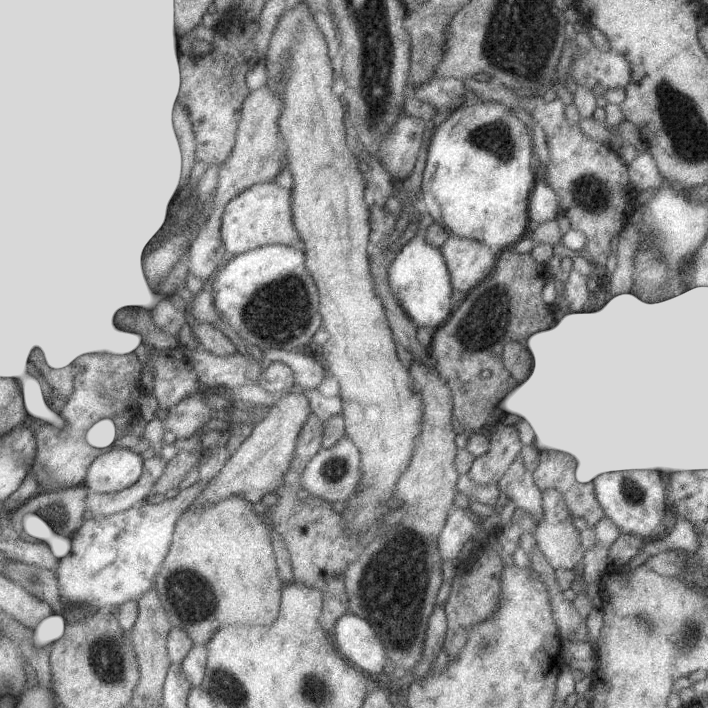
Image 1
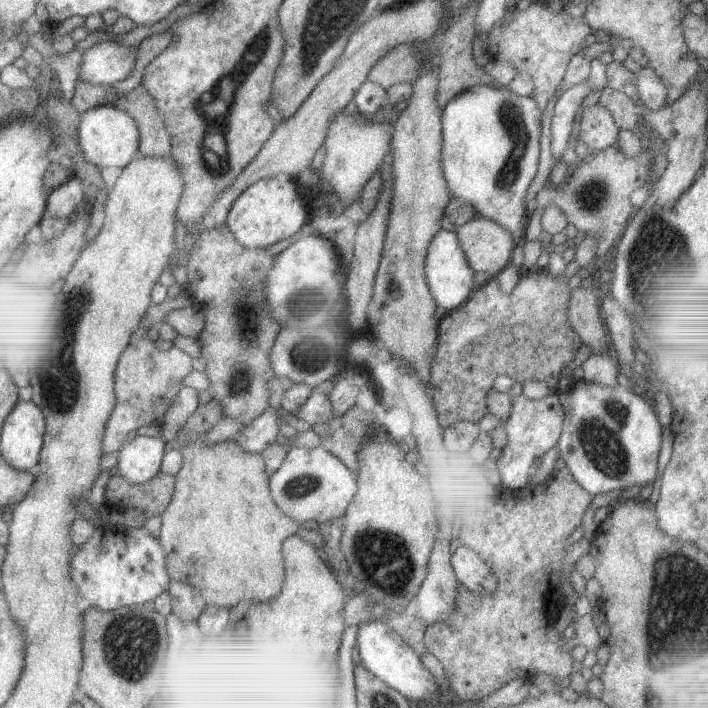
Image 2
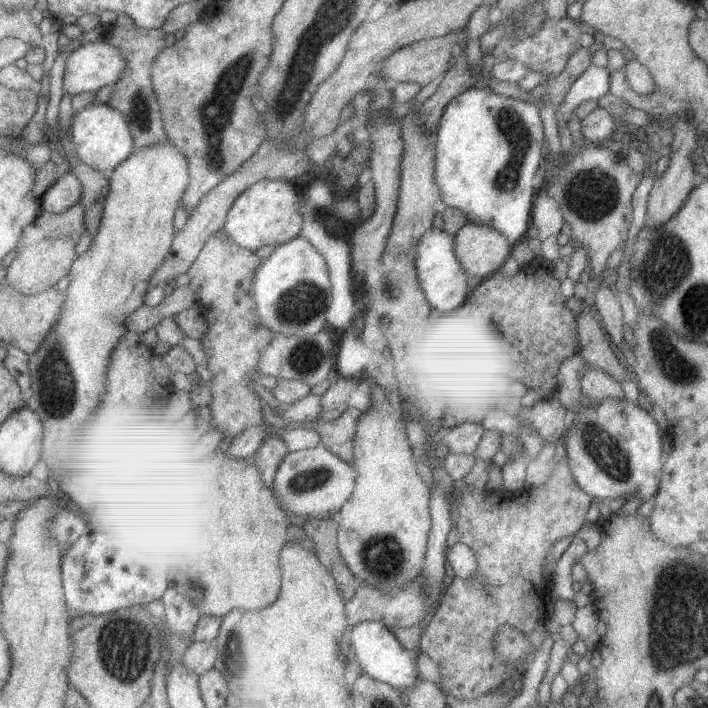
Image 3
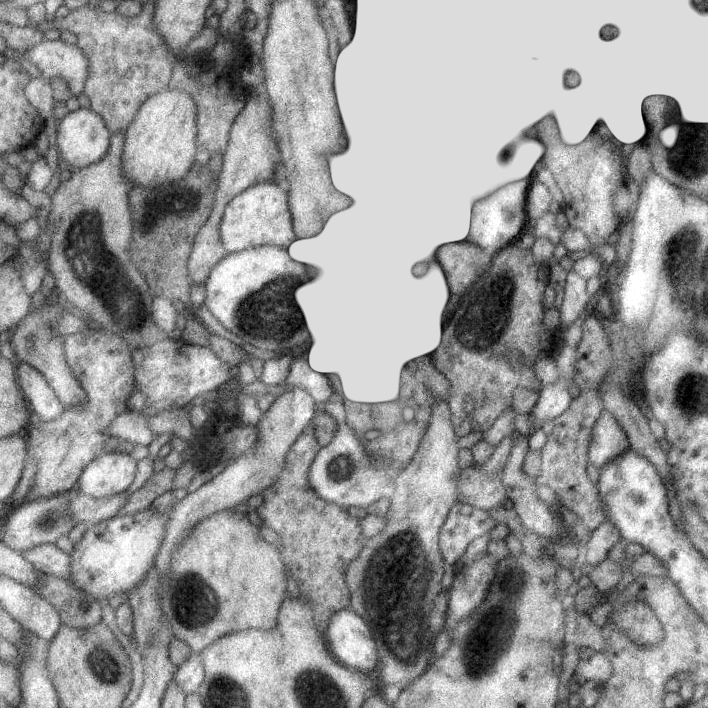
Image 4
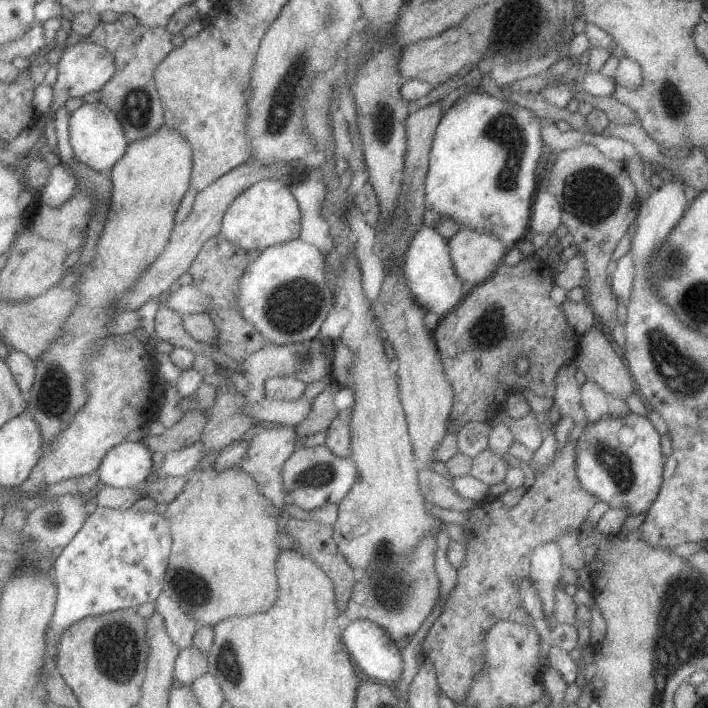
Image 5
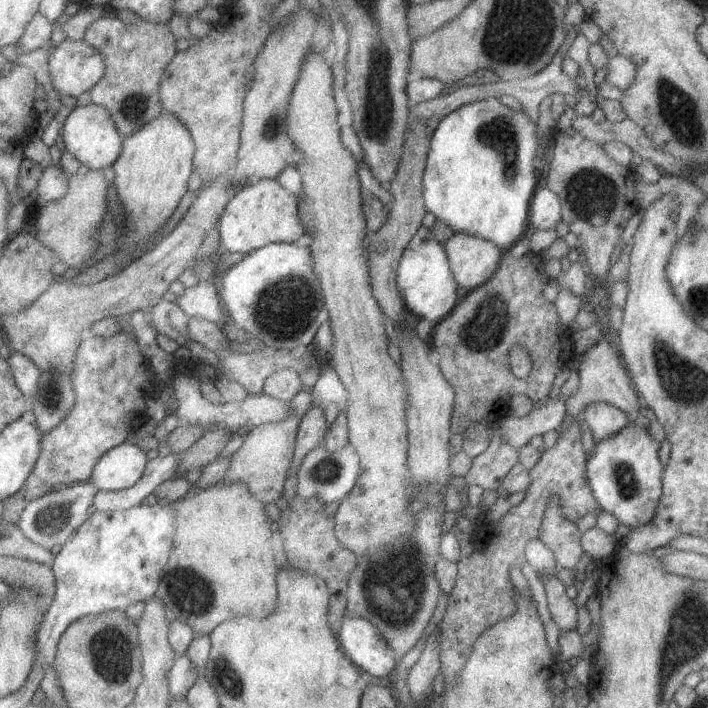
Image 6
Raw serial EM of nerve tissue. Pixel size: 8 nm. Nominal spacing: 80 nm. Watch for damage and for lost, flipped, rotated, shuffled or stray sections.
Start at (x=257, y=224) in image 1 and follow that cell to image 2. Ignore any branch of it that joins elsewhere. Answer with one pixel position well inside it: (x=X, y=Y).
(x=270, y=211)

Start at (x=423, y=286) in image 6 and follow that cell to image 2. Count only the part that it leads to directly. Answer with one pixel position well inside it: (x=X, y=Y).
(x=451, y=281)

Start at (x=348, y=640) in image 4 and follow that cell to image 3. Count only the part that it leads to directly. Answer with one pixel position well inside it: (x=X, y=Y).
(x=378, y=653)

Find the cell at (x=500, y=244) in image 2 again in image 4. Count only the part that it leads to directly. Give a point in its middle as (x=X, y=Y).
(x=462, y=264)

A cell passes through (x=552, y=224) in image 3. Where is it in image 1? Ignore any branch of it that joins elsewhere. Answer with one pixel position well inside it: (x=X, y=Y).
(x=543, y=207)

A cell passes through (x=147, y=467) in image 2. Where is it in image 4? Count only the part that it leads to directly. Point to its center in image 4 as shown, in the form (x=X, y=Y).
(x=113, y=473)

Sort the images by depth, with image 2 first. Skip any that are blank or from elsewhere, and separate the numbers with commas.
2, 3, 5, 6, 1, 4

